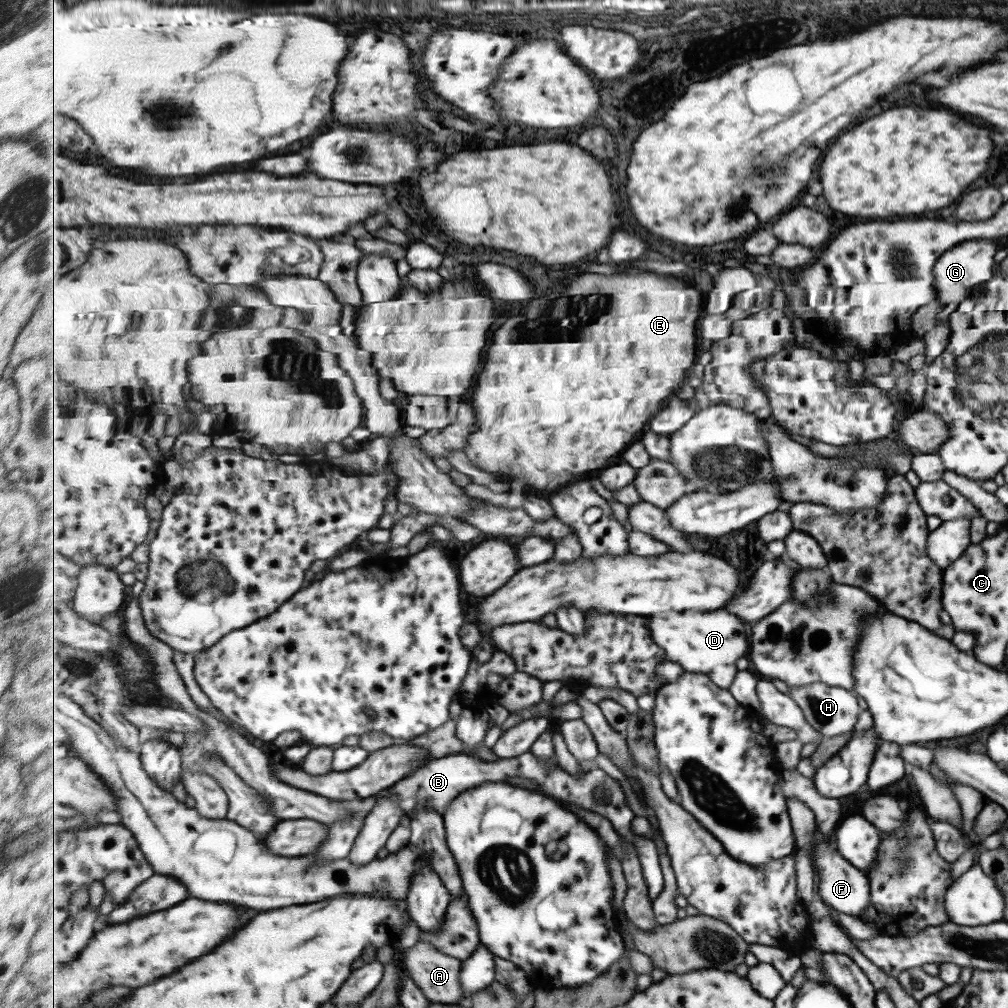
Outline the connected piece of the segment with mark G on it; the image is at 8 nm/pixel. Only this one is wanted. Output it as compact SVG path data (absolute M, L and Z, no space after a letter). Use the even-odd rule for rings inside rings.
M979 239L961 242L950 250L943 252L933 266L935 278L936 301L948 305L951 301L961 301L963 296L969 296L972 287L988 282L992 278L992 269L995 266L993 256L998 249L989 239Z

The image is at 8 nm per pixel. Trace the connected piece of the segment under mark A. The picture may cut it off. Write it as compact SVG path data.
M421 942L411 948L404 958L405 973L419 985L420 990L433 1003L459 1005L464 998L462 985L463 961L443 952L433 943Z

